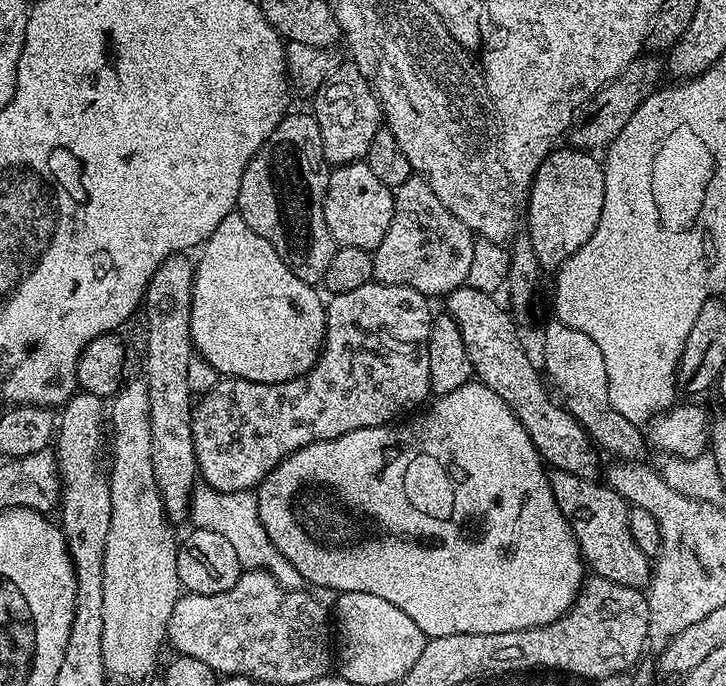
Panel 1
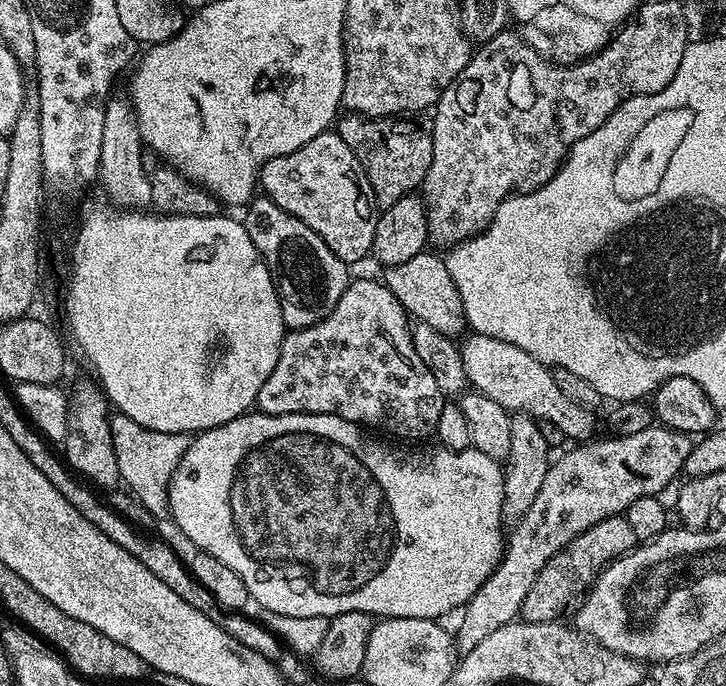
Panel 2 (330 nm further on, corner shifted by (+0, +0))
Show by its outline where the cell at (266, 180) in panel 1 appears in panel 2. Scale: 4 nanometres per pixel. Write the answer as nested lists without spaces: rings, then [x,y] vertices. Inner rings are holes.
[[[260,194],[247,205],[248,213],[242,216],[245,230],[250,234],[250,242],[258,250],[258,254],[268,263],[272,281],[280,293],[280,309],[285,329],[305,328],[322,322],[338,306],[338,298],[348,289],[350,283],[349,265],[341,262],[298,218],[294,218],[282,206],[278,206],[267,196]]]

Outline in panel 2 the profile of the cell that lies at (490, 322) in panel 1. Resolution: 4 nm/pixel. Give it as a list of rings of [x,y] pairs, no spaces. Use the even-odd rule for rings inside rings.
[[[425,250],[414,254],[414,258],[409,258],[399,266],[387,269],[383,274],[382,282],[398,298],[409,317],[426,326],[434,326],[434,330],[444,336],[456,338],[465,331],[462,300],[458,288],[454,286],[454,278],[450,278],[450,270],[443,255],[435,256],[432,250]]]

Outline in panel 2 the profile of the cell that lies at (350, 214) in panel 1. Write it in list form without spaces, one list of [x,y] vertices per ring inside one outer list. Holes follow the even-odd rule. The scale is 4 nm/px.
[[[329,130],[310,138],[294,154],[270,158],[260,172],[258,184],[268,199],[306,222],[344,264],[355,266],[371,253],[378,208],[354,150],[342,142],[339,131]]]

